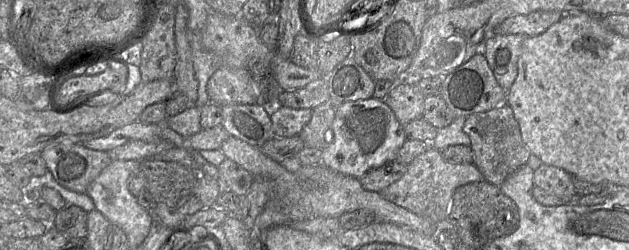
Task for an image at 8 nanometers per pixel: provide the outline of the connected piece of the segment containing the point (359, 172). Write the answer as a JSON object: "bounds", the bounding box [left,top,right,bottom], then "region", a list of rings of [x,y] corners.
{"bounds":[322,97,407,179],"region":[[[374,97],[343,102],[338,107],[332,123],[333,142],[322,150],[322,163],[332,171],[360,179],[372,169],[396,160],[407,140],[403,125],[391,108]]]}

